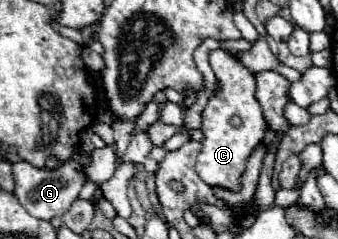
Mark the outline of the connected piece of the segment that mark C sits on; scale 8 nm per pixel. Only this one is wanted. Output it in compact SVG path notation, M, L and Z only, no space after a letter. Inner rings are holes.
M223 49L211 51L209 61L221 83L221 91L209 99L209 103L203 111L201 131L205 133L205 139L201 141L203 149L197 157L195 169L197 169L197 175L201 177L201 181L205 181L207 185L237 191L239 183L241 183L241 173L245 171L247 157L261 143L261 139L267 131L267 123L265 123L261 107L255 99L255 75L251 71L247 71L233 55L229 55ZM233 115L237 115L241 119L239 127L231 125Z

